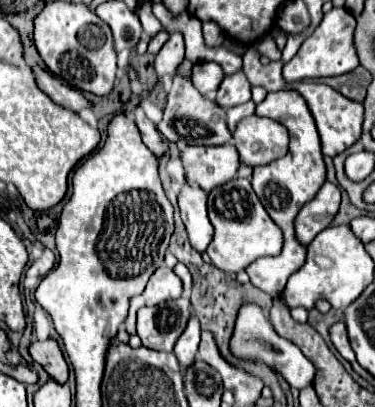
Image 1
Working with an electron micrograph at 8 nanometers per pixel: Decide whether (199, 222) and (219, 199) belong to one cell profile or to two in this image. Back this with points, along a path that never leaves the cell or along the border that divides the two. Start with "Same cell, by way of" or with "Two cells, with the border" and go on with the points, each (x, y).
Two cells, with the border (206, 252), (214, 237), (214, 227), (211, 225), (208, 216), (208, 194)

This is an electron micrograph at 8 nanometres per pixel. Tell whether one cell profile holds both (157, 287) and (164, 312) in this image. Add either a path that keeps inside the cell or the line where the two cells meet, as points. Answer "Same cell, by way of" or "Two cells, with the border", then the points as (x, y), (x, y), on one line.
Two cells, with the border (136, 334), (136, 314), (141, 310), (141, 307), (159, 305), (159, 303), (164, 303), (169, 299), (177, 299), (177, 297), (184, 294)

